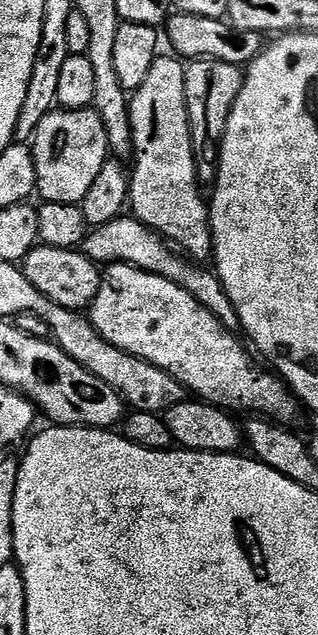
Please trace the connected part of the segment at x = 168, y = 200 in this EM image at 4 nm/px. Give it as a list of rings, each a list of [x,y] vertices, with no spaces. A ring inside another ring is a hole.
[[[157,55],[154,66],[150,66],[150,74],[146,74],[146,82],[142,82],[142,86],[138,86],[138,90],[131,93],[128,101],[128,113],[132,123],[132,150],[134,161],[136,160],[136,165],[130,168],[130,212],[135,219],[141,220],[147,228],[163,236],[181,253],[187,254],[193,261],[204,262],[212,255],[212,227],[208,217],[209,205],[196,173],[194,146],[190,138],[185,65],[175,55],[167,55]]]

